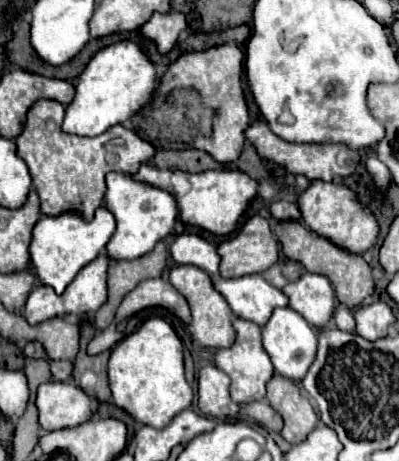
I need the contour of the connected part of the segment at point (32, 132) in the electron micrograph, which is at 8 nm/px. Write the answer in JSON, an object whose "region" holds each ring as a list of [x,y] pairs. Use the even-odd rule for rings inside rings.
{"region":[[[38,100],[30,110],[28,110],[28,118],[26,118],[26,126],[24,126],[24,132],[16,138],[16,146],[18,146],[18,156],[28,164],[30,168],[30,174],[32,174],[32,182],[38,190],[38,196],[40,196],[40,208],[42,208],[42,214],[46,216],[56,216],[56,214],[62,214],[66,210],[78,210],[86,220],[90,220],[96,212],[96,208],[104,202],[104,194],[106,194],[106,172],[126,172],[126,174],[134,174],[136,168],[150,160],[154,156],[154,148],[152,144],[148,144],[148,156],[142,158],[142,154],[136,154],[136,148],[140,150],[142,148],[142,142],[134,142],[134,156],[124,156],[122,154],[122,148],[124,146],[116,146],[116,144],[110,144],[112,136],[118,136],[114,134],[114,130],[102,134],[102,136],[96,136],[96,138],[80,138],[80,136],[74,136],[74,134],[66,134],[62,132],[62,120],[64,120],[64,112],[66,108],[62,104],[58,104],[56,100]]]}

